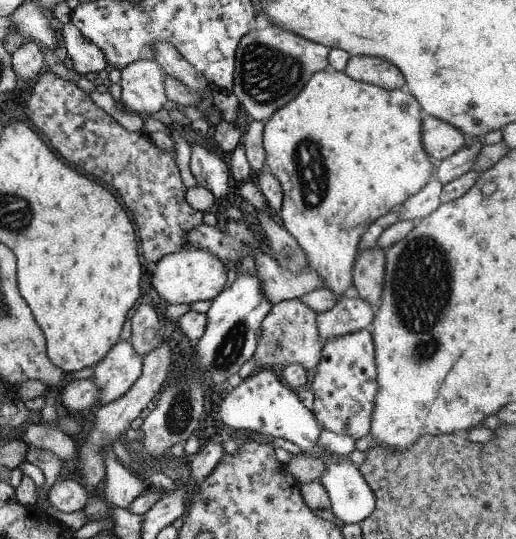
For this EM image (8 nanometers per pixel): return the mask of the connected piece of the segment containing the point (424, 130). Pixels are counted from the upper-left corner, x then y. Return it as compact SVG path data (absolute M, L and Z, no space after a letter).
M432 116L421 122L421 146L434 164L455 154L463 147L465 138L457 128Z

